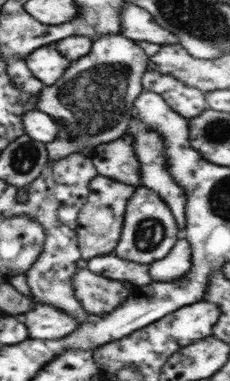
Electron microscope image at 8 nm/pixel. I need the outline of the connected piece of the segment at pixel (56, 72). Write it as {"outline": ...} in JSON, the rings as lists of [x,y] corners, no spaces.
{"outline":[[[55,43],[35,49],[25,57],[25,62],[34,77],[37,77],[45,86],[56,83],[70,65],[70,61],[59,54]]]}

